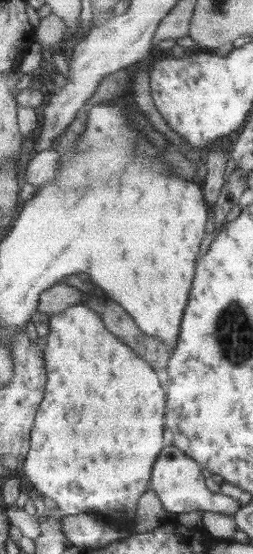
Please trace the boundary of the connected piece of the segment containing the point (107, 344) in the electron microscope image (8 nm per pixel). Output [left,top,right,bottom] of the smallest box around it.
[24,303,168,528]

